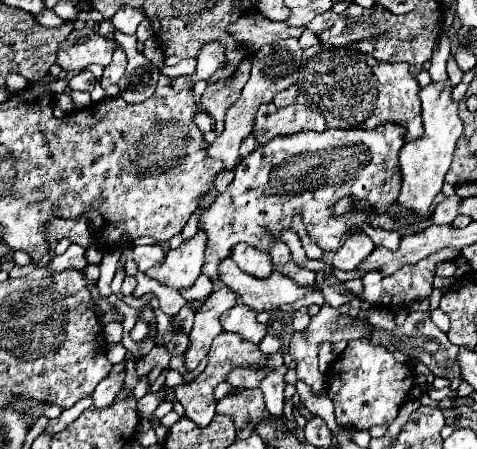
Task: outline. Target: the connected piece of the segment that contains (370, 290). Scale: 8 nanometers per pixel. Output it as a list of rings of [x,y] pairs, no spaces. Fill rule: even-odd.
[[[444,249],[440,253],[430,255],[428,259],[416,263],[416,265],[404,265],[400,271],[396,271],[394,275],[380,275],[380,271],[370,271],[362,277],[364,283],[364,295],[362,299],[368,301],[374,307],[396,307],[396,309],[406,309],[410,303],[424,299],[432,293],[432,279],[434,279],[434,269],[438,263],[444,261],[452,261],[456,259],[460,253],[456,249]]]

